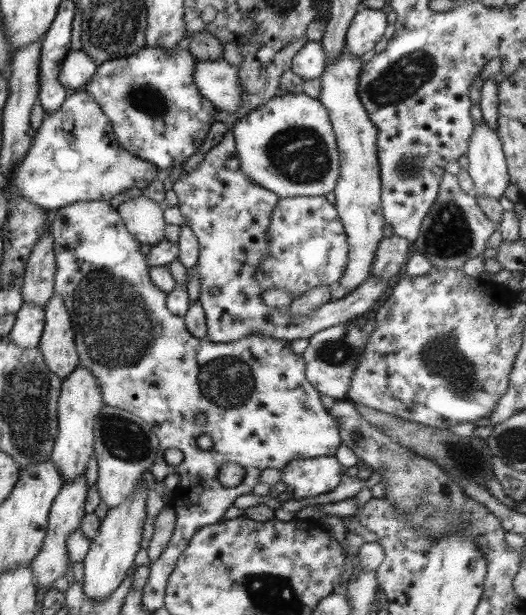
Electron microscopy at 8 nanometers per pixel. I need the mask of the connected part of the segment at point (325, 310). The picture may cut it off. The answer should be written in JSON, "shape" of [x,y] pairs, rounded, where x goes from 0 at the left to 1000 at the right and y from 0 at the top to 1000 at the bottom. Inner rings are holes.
{"shape":[[[437,211],[430,213],[424,218],[422,226],[405,239],[401,239],[392,249],[380,265],[369,276],[359,281],[346,278],[338,285],[338,289],[329,294],[327,309],[331,315],[337,319],[337,337],[340,346],[352,354],[357,371],[369,379],[369,384],[375,387],[378,397],[378,415],[375,428],[365,434],[365,437],[354,439],[354,460],[361,457],[365,450],[375,449],[375,454],[380,459],[378,465],[378,481],[376,491],[380,491],[380,498],[386,504],[386,511],[390,515],[390,532],[392,532],[392,551],[397,556],[411,559],[430,559],[433,556],[449,556],[449,553],[460,553],[464,546],[498,546],[498,550],[513,550],[513,553],[536,553],[536,556],[553,556],[563,551],[586,551],[593,548],[601,540],[618,537],[618,533],[627,533],[631,530],[639,530],[644,527],[658,527],[658,524],[669,524],[669,520],[692,519],[713,504],[713,501],[734,485],[740,467],[734,465],[736,459],[722,459],[722,455],[715,455],[715,452],[700,452],[690,462],[684,462],[677,470],[669,472],[669,475],[650,486],[631,489],[627,488],[624,493],[612,494],[605,502],[597,502],[597,507],[578,512],[567,512],[567,515],[559,515],[559,512],[551,512],[551,506],[548,501],[544,502],[513,502],[513,499],[506,499],[506,496],[498,496],[498,489],[494,489],[494,481],[498,481],[498,473],[494,473],[494,463],[487,462],[483,457],[483,439],[487,439],[487,431],[494,423],[494,418],[500,416],[502,410],[506,410],[508,397],[508,384],[506,372],[510,371],[511,363],[511,350],[517,345],[517,337],[525,332],[525,327],[530,324],[519,312],[483,299],[470,286],[464,286],[464,281],[454,273],[454,263],[451,255],[451,247],[447,246],[447,231],[443,229],[443,218]],[[399,468],[413,468],[414,475],[411,478],[399,478]]]}

